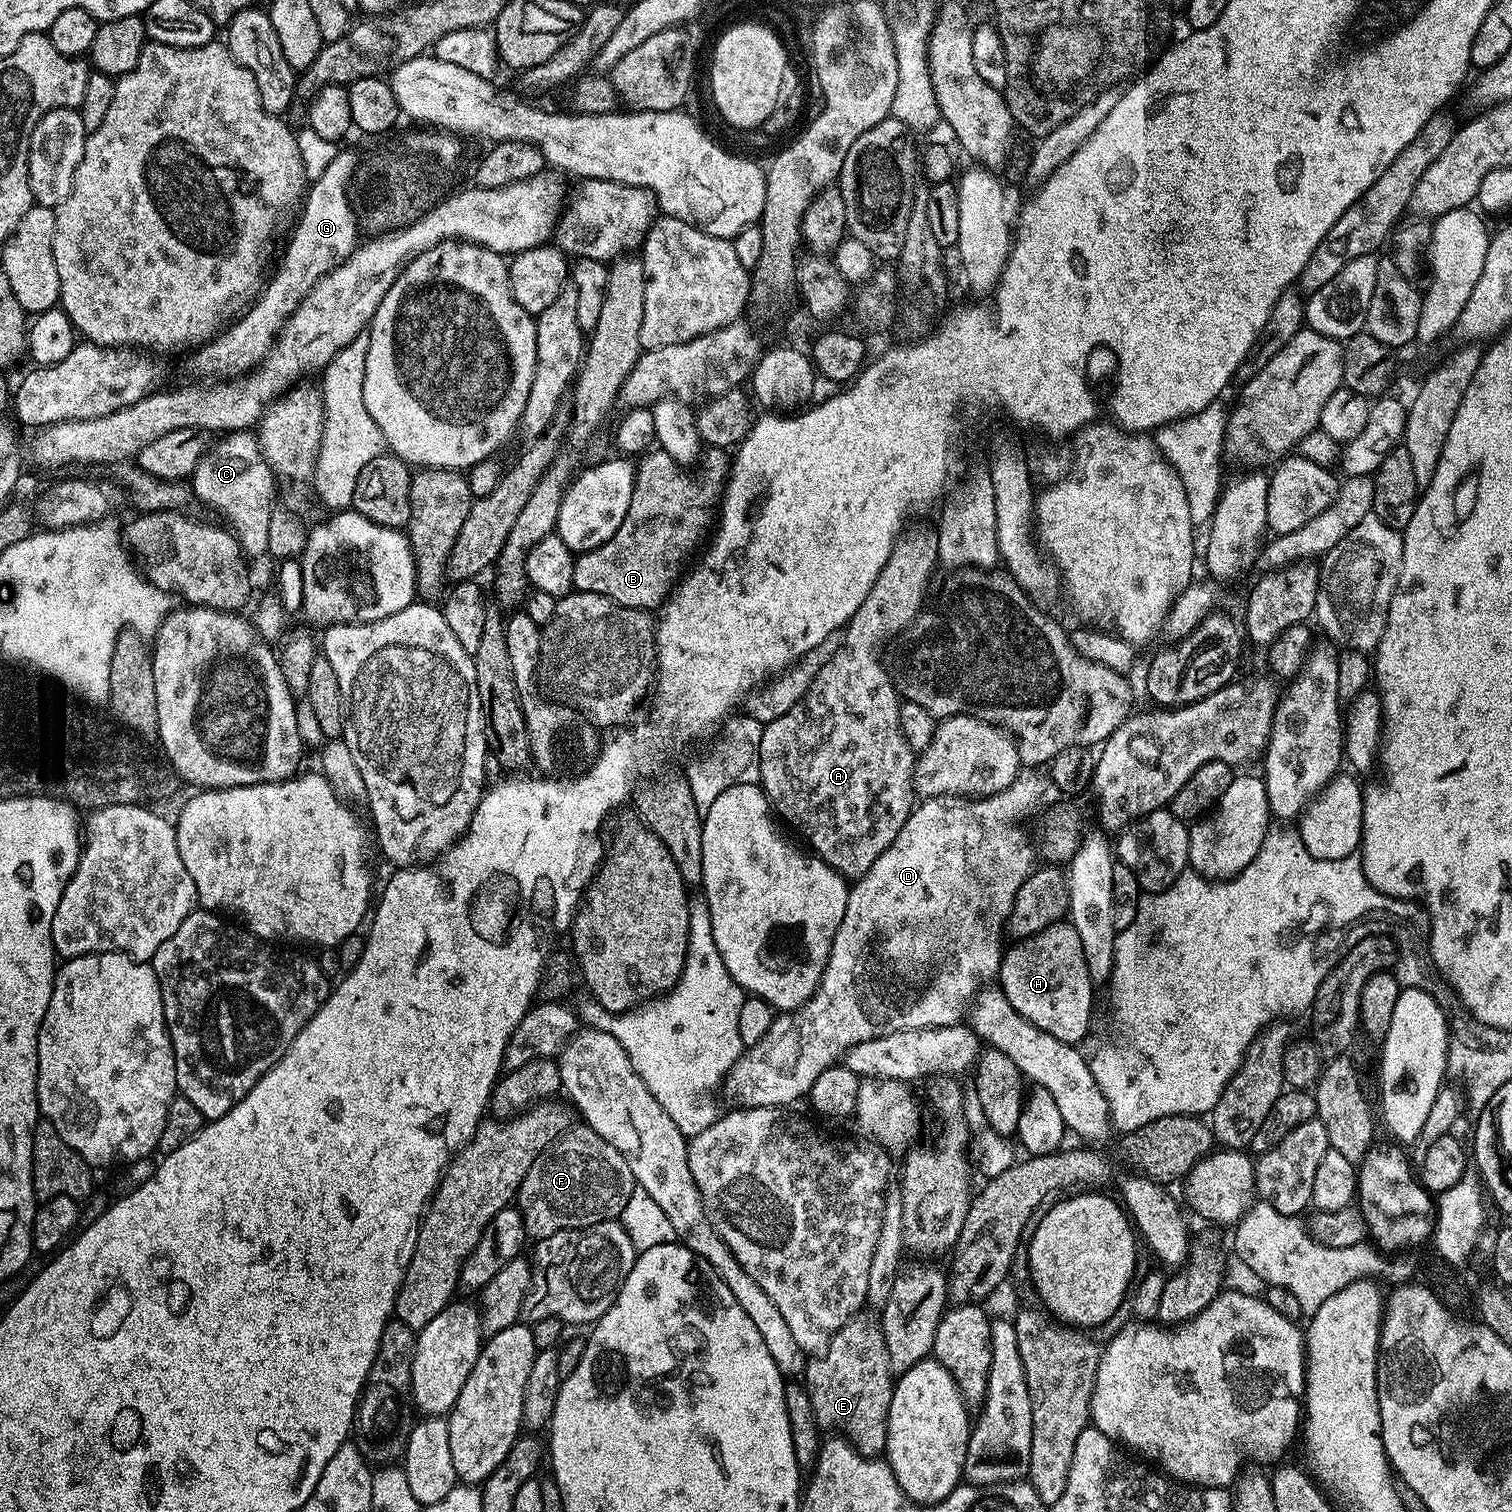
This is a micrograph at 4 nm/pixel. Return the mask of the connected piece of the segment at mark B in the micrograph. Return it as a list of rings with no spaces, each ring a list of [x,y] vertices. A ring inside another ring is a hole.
[[[709,447],[702,460],[704,473],[700,484],[691,480],[684,473],[687,471],[665,452],[649,450],[639,460],[635,465],[630,510],[626,510],[622,526],[602,546],[576,556],[572,587],[578,592],[608,596],[631,608],[652,610],[656,603],[667,601],[677,587],[682,576],[680,564],[691,558],[700,543],[705,543],[714,524],[713,513],[711,516],[708,508],[715,509],[721,499],[730,475],[730,456],[725,449]]]

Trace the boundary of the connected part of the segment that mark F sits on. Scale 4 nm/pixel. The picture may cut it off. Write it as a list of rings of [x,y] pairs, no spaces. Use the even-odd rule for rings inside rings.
[[[573,1126],[549,1148],[540,1152],[538,1158],[534,1158],[530,1170],[526,1170],[526,1178],[522,1178],[518,1207],[524,1231],[533,1241],[538,1241],[550,1238],[550,1234],[558,1234],[558,1230],[589,1228],[607,1220],[619,1221],[636,1186],[634,1174],[630,1174],[630,1166],[626,1166],[626,1158],[622,1158],[622,1154],[618,1154],[606,1138],[590,1127]]]

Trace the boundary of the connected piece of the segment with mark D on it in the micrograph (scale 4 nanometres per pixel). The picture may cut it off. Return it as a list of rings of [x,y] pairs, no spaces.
[[[1021,786],[1007,788],[1005,792],[996,792],[993,796],[986,796],[983,798],[964,798],[959,802],[949,803],[944,798],[924,798],[919,801],[913,807],[912,813],[906,818],[906,822],[902,826],[902,830],[898,830],[898,838],[894,838],[894,842],[890,842],[890,846],[886,850],[882,850],[882,854],[878,858],[878,862],[874,862],[874,866],[870,866],[870,870],[865,876],[859,877],[849,887],[848,901],[846,902],[846,914],[842,918],[842,926],[838,926],[838,930],[834,934],[834,942],[830,946],[830,958],[826,962],[826,970],[822,974],[820,979],[820,985],[816,987],[816,993],[807,1000],[801,1008],[795,1010],[784,1010],[779,1013],[773,1019],[770,1030],[766,1030],[766,1034],[758,1042],[747,1045],[744,1051],[740,1053],[740,1057],[734,1062],[734,1066],[729,1070],[727,1076],[722,1081],[722,1089],[724,1088],[724,1096],[729,1100],[729,1105],[736,1108],[774,1108],[777,1106],[792,1106],[795,1100],[803,1101],[807,1097],[810,1086],[814,1086],[814,1078],[818,1078],[818,1074],[822,1074],[822,1070],[826,1070],[830,1065],[837,1063],[847,1053],[849,1048],[858,1046],[858,1042],[870,1042],[870,1038],[878,1038],[879,1036],[885,1036],[886,1034],[894,1034],[898,1030],[914,1030],[915,1028],[937,1028],[938,1026],[944,1026],[946,1024],[955,1024],[961,1019],[962,1013],[965,1011],[966,1005],[969,1000],[974,996],[977,990],[981,987],[983,982],[997,975],[1000,970],[1000,957],[1002,955],[1002,947],[1000,943],[1006,940],[1006,925],[1008,922],[1008,915],[1010,910],[1014,906],[1014,898],[1018,894],[1018,890],[1022,886],[1022,882],[1028,877],[1031,872],[1034,871],[1034,863],[1032,864],[1032,856],[1034,860],[1034,850],[1028,846],[1028,840],[1024,837],[1023,832],[1020,830],[1016,823],[1020,820],[1020,815],[1024,812],[1024,804],[1028,804],[1032,800],[1032,792],[1028,788],[1020,788]]]

